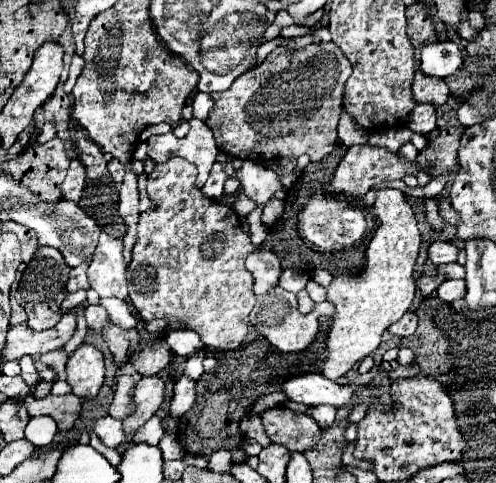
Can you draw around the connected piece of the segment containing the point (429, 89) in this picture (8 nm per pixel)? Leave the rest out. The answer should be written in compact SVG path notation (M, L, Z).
M418 70L412 80L412 96L418 104L432 104L434 108L440 108L450 98L450 90L444 80L422 76L422 70Z

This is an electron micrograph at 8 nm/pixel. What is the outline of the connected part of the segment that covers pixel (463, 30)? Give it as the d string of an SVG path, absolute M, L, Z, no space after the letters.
M464 12L464 20L460 22L460 30L458 30L458 32L460 32L460 38L464 38L464 40L468 40L468 42L472 42L472 40L478 36L478 32L480 32L480 30L472 28L472 26L468 24L468 20L466 20L466 16L468 16L468 14Z

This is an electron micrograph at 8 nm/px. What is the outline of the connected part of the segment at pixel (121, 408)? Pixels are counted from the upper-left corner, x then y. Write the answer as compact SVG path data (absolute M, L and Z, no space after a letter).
M122 375L117 378L114 392L114 400L110 404L110 416L116 420L124 420L130 414L134 414L134 398L132 398L132 386L135 384L133 377Z

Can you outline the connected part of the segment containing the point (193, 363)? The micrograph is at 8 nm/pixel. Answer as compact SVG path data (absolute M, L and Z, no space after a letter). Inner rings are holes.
M198 354L186 358L186 368L184 368L184 376L190 380L198 380L202 376L204 368L202 368L202 358L198 358Z

